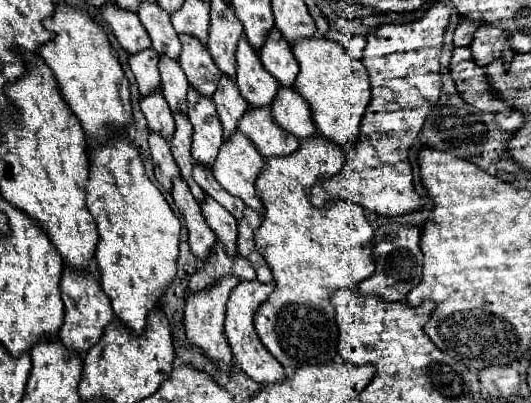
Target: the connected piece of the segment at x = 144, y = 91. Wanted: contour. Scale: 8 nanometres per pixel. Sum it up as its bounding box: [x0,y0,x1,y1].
[129,48,161,96]

